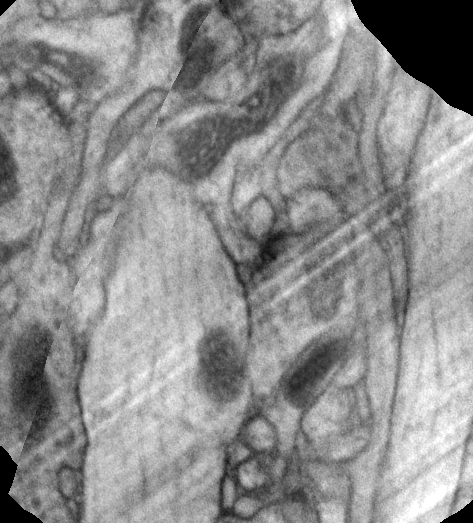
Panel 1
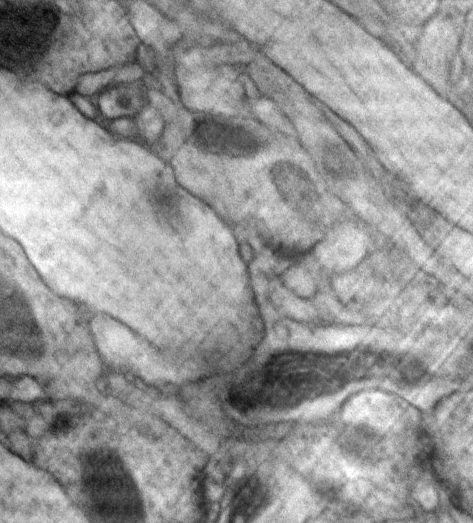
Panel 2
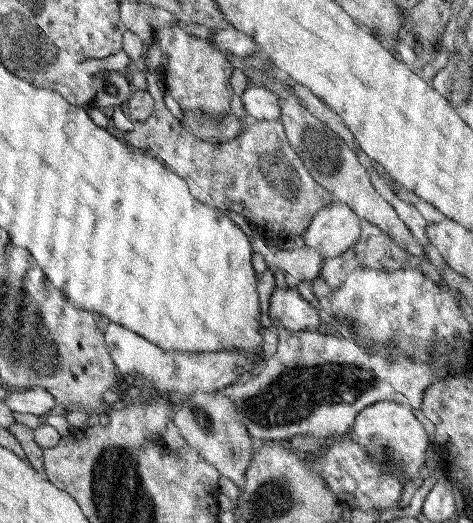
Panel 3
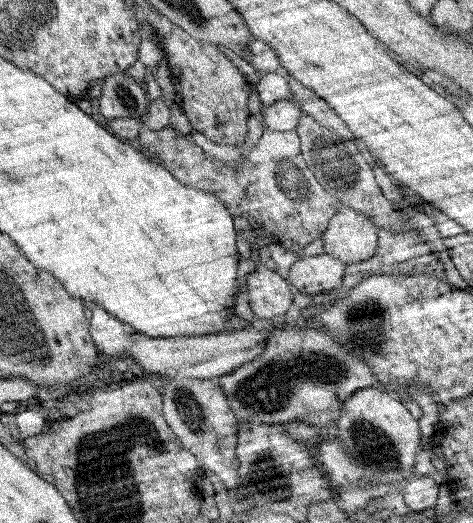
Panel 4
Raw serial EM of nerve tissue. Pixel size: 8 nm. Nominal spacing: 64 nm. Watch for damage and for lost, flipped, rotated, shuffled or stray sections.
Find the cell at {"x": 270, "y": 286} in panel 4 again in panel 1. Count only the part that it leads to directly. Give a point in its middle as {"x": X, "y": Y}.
{"x": 247, "y": 189}

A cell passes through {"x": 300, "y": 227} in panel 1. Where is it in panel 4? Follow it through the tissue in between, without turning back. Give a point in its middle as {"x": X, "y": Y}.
{"x": 351, "y": 237}

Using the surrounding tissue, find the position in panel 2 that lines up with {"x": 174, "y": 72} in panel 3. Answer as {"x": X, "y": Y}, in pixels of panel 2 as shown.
{"x": 188, "y": 84}

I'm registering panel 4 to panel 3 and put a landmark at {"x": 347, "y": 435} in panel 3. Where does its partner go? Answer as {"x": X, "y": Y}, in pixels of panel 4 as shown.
{"x": 333, "y": 423}

